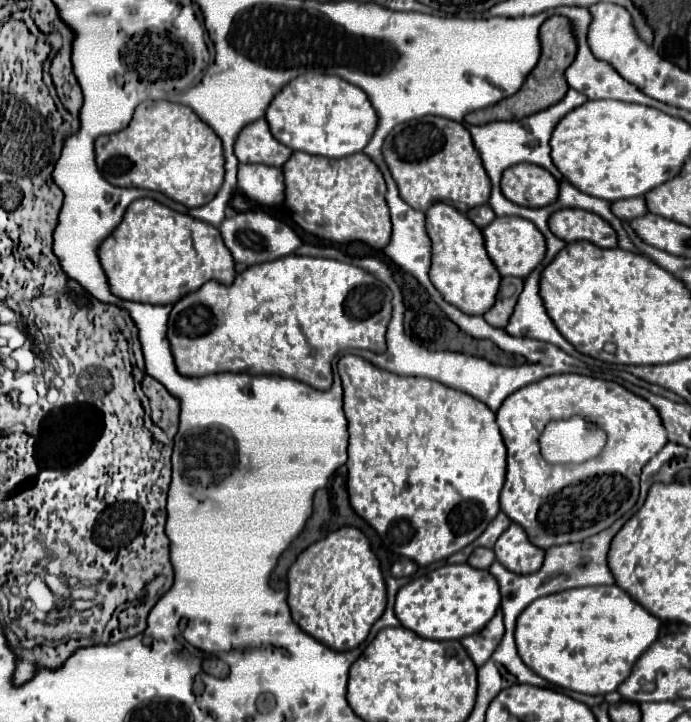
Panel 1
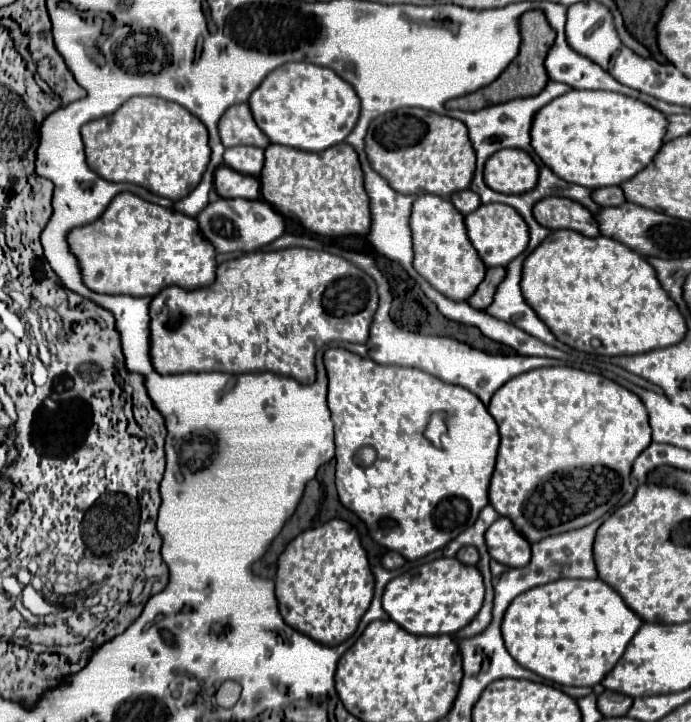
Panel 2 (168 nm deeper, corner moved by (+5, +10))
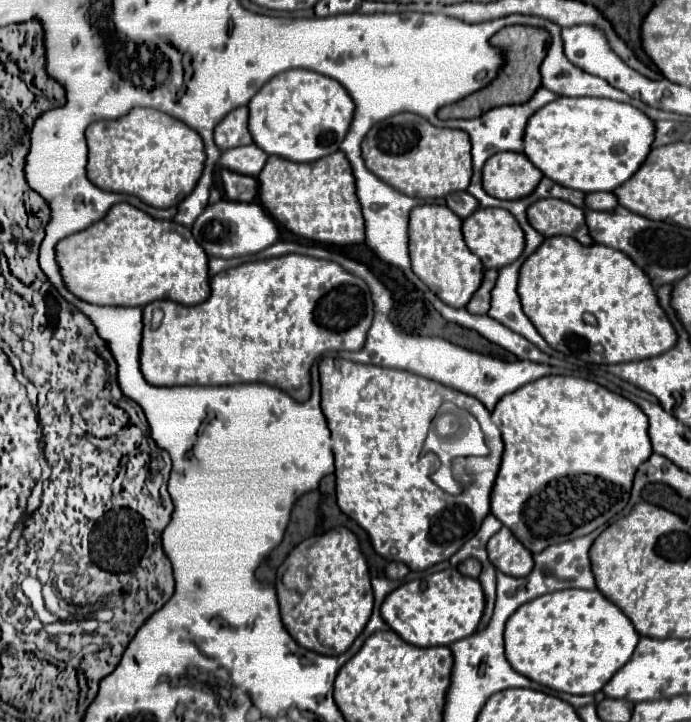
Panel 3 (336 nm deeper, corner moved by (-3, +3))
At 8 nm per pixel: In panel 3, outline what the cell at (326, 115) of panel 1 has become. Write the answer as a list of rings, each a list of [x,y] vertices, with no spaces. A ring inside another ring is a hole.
[[[290,69],[272,77],[248,101],[248,111],[248,131],[264,153],[296,163],[310,163],[338,151],[352,123],[354,103],[338,81],[308,69]]]

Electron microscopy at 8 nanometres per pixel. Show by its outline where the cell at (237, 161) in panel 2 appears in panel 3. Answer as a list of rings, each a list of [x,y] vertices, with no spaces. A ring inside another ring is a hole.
[[[246,145],[246,147],[232,147],[232,149],[224,151],[220,155],[220,165],[224,165],[230,171],[236,171],[236,173],[256,177],[256,173],[260,173],[260,169],[264,167],[266,159],[268,159],[268,155],[264,151],[260,151],[258,147]]]

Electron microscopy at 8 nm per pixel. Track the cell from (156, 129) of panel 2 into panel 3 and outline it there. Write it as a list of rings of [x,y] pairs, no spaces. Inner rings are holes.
[[[134,107],[128,115],[120,119],[90,123],[86,129],[86,143],[86,175],[96,187],[100,187],[102,191],[134,195],[142,203],[148,203],[156,209],[168,209],[178,205],[188,193],[192,193],[192,185],[196,185],[196,179],[200,179],[200,173],[204,169],[204,145],[200,135],[194,129],[188,129],[188,125],[184,125],[182,121],[176,121],[174,117],[164,115],[156,109]]]

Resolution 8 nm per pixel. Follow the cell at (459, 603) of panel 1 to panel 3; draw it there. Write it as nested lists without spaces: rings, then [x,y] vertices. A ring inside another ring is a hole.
[[[454,567],[402,583],[384,599],[380,607],[380,615],[386,625],[406,643],[412,643],[416,647],[450,645],[458,639],[472,635],[478,629],[482,611],[484,593],[478,579],[464,577]]]

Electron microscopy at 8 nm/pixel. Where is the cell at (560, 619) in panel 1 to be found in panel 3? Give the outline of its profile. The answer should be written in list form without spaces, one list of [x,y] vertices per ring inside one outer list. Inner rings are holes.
[[[564,589],[528,601],[506,621],[504,631],[506,659],[514,671],[544,687],[572,695],[598,693],[610,681],[610,677],[632,657],[638,639],[640,635],[636,633],[630,619],[626,619],[626,615],[596,589]]]

